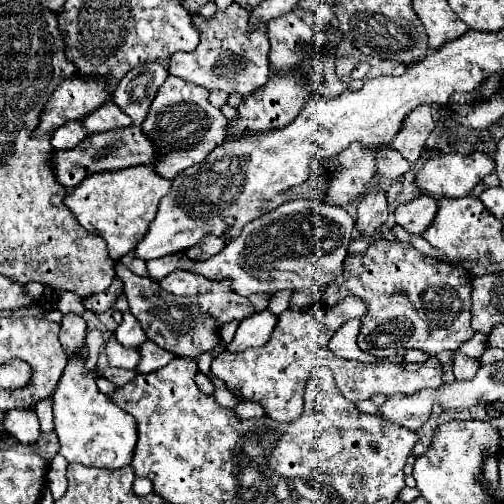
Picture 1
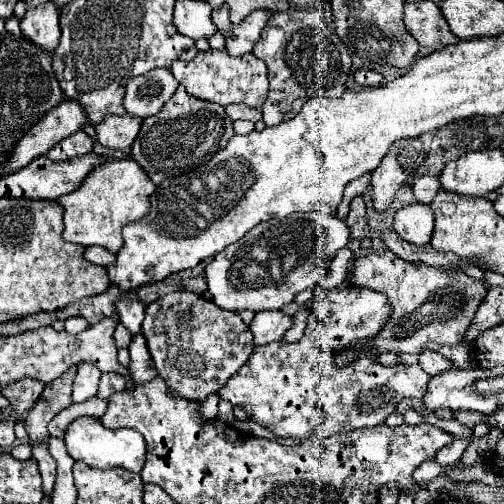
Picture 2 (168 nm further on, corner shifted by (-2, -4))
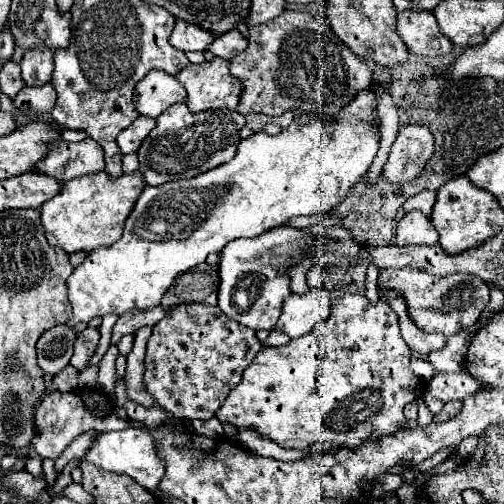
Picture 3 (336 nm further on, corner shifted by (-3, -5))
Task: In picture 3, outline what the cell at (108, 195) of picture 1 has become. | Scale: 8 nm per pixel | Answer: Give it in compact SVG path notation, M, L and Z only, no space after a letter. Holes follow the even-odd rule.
M100 171L64 183L60 193L46 201L40 209L48 243L54 247L62 247L68 253L92 251L116 243L122 237L124 221L134 209L144 187L146 181L140 171L122 173L116 179L108 177L106 171Z

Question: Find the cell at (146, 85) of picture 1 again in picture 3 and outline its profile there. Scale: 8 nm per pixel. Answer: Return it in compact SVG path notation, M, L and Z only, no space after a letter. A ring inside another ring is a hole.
M150 71L134 89L134 103L140 115L156 119L170 105L184 101L186 91L166 71Z

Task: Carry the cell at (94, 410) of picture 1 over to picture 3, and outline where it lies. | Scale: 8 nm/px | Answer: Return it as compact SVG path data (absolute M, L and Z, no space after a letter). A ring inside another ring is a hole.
M132 427L122 429L122 431L108 431L108 433L100 433L98 439L94 441L94 445L86 451L84 459L104 471L114 471L114 473L124 473L134 477L134 481L138 485L142 485L148 491L156 491L160 479L164 477L164 469L162 469L162 461L156 455L154 449L154 441L146 431L134 431Z

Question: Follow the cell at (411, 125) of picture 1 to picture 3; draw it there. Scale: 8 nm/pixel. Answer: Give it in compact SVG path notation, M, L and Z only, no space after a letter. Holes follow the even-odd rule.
M424 189L424 191L420 191L420 193L414 195L414 197L410 197L410 199L404 203L404 211L418 209L418 211L430 215L430 211L432 211L432 207L434 207L434 201L436 201L436 193Z

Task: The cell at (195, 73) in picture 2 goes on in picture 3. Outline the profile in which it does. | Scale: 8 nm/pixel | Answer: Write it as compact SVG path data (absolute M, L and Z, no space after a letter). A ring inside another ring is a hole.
M214 57L200 65L188 63L176 79L184 85L188 97L186 105L190 111L206 109L236 109L242 95L242 81L230 73L230 61ZM234 101L234 103L218 103Z

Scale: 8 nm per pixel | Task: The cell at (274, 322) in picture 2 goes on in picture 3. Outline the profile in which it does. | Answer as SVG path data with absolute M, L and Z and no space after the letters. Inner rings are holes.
M310 287L310 293L292 295L290 299L286 299L282 315L274 329L290 337L302 337L318 321L326 319L328 313L330 313L328 291L320 287Z

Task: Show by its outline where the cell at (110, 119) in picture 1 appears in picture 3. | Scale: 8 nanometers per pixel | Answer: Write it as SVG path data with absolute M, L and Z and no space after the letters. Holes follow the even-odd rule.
M138 117L130 127L122 129L118 135L118 147L122 153L136 153L138 145L142 143L142 139L150 133L150 129L154 129L156 121L150 117Z

